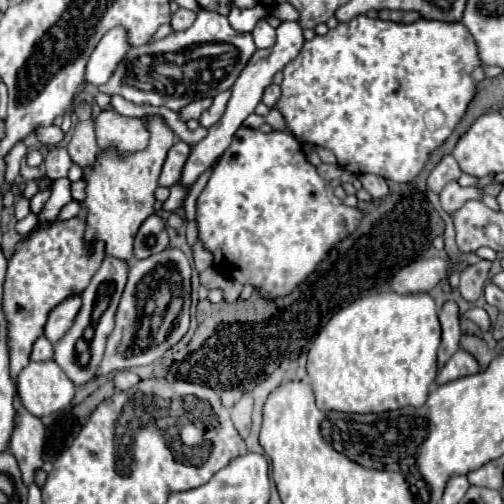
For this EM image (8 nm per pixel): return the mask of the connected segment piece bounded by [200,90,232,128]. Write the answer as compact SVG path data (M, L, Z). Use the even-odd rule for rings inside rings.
M226 90L226 92L220 92L216 98L214 98L214 102L212 102L212 106L202 114L202 118L200 118L200 124L202 126L206 126L206 128L210 128L212 124L216 124L218 120L220 120L220 116L224 114L224 110L226 110L226 104L228 104L228 100L230 100L230 96L232 96L232 90Z

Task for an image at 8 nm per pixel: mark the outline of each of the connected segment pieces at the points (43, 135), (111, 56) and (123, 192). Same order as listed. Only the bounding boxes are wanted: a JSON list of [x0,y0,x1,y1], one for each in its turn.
[[36,126,64,146],[86,26,130,86],[84,118,176,262]]

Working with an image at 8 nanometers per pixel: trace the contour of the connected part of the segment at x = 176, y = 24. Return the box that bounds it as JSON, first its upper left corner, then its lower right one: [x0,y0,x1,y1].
[172,8,196,32]

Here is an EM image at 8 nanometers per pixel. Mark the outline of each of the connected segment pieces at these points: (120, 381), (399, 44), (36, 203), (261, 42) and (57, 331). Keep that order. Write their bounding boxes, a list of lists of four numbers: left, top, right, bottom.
[[112,370,140,390],[274,14,484,182],[30,188,50,214],[252,20,276,48],[44,294,82,344]]

